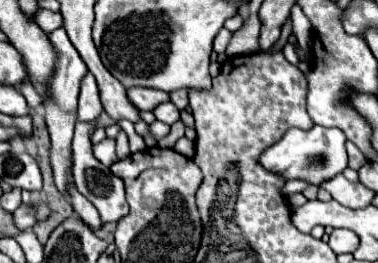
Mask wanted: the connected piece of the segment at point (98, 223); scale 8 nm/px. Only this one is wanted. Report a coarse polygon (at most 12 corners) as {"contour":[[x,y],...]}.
{"contour":[[70,184],[70,202],[86,226],[102,228],[98,210]]}

